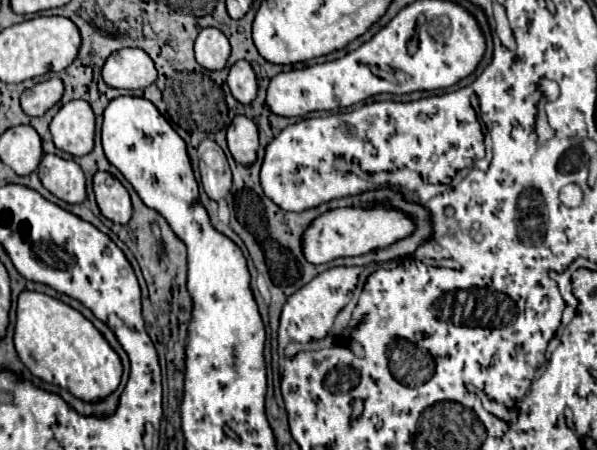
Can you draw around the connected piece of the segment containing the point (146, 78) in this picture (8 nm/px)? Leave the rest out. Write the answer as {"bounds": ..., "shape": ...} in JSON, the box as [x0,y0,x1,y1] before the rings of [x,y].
{"bounds":[103,48,157,88],"shape":[[[123,48],[103,66],[103,80],[113,88],[147,88],[157,80],[157,68],[141,48]]]}

